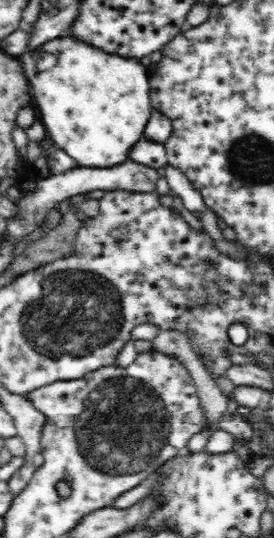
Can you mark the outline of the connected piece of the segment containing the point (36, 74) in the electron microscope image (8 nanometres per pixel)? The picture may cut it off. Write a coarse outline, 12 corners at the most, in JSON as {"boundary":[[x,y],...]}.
{"boundary":[[75,36],[20,58],[77,168],[144,139],[148,66]]}

